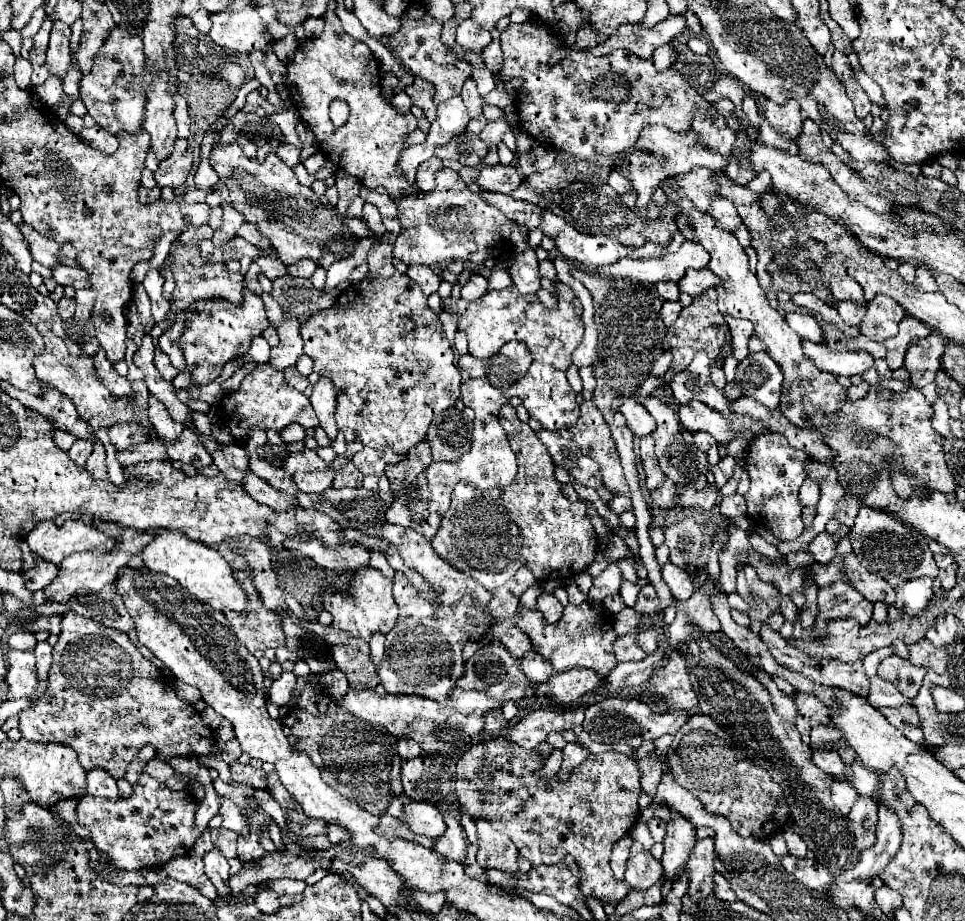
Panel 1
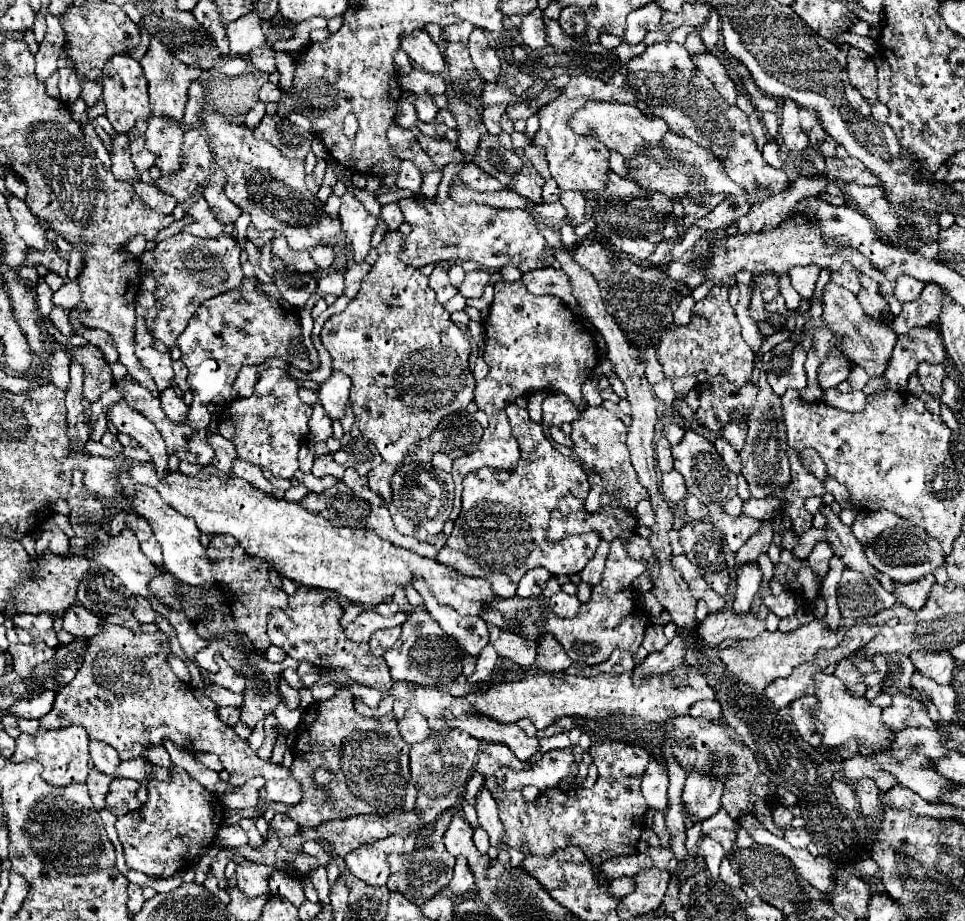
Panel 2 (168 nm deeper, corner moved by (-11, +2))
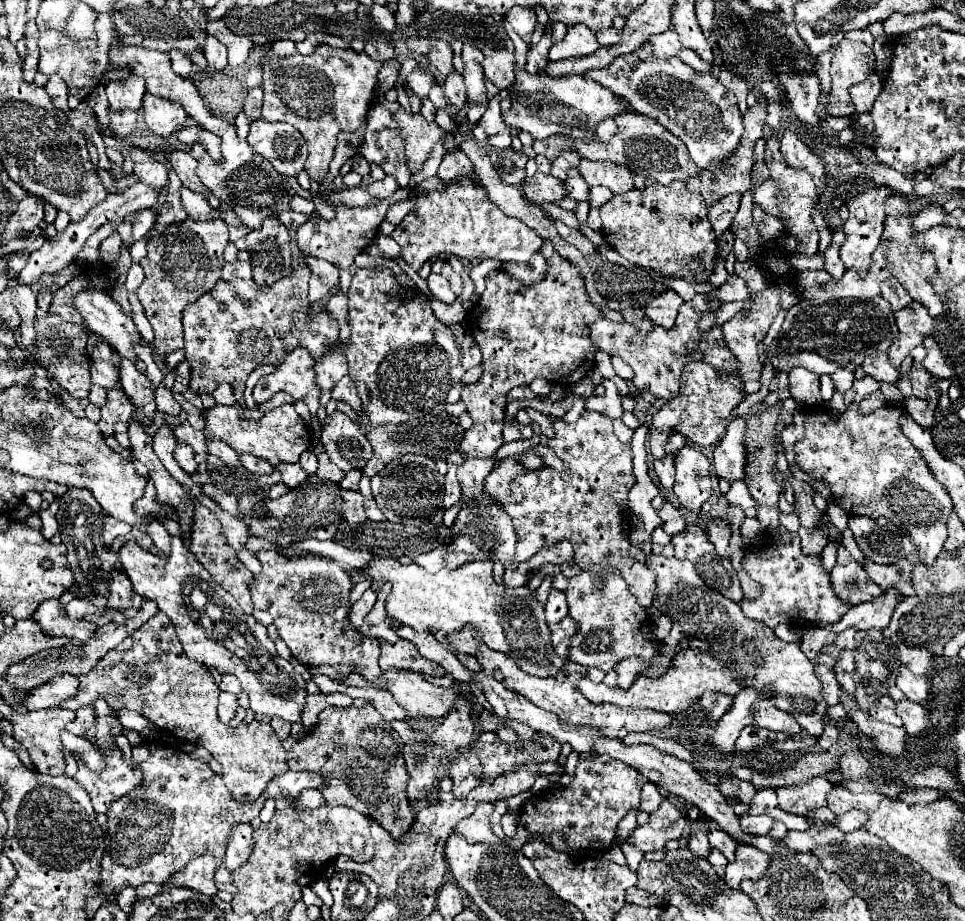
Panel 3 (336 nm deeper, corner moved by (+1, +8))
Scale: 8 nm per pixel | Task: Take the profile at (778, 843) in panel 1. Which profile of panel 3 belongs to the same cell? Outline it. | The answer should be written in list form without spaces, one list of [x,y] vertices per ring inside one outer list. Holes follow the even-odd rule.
[[[814,777],[810,783],[806,785],[798,785],[798,787],[778,787],[778,801],[780,801],[780,809],[786,813],[794,815],[804,815],[808,809],[814,807],[826,807],[826,799],[828,793],[834,785],[822,777]]]

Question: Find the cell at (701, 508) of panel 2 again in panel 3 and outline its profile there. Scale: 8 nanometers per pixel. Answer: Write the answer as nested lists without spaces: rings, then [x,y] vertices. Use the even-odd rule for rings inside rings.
[[[664,503],[664,507],[658,511],[660,519],[662,519],[662,529],[668,535],[676,535],[686,527],[686,519],[682,515],[682,511],[678,507],[674,507],[672,503]]]

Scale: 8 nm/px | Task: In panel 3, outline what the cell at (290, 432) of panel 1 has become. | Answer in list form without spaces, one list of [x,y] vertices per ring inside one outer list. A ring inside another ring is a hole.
[[[294,349],[276,371],[264,375],[254,387],[254,399],[257,403],[263,403],[283,390],[294,399],[302,399],[310,413],[316,415],[320,407],[320,393],[314,385],[314,359],[306,349]]]

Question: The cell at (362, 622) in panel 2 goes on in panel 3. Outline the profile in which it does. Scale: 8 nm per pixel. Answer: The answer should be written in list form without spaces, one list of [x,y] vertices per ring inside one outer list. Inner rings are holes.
[[[368,589],[368,591],[352,605],[352,609],[350,609],[350,613],[348,613],[348,621],[350,621],[350,625],[354,625],[354,629],[360,629],[364,617],[370,613],[370,609],[374,607],[374,603],[376,603],[376,593],[374,593],[374,589]]]

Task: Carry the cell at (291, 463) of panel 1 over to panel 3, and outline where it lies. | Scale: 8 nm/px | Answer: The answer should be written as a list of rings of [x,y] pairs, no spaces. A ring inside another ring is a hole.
[[[320,453],[320,455],[318,455],[318,471],[316,471],[316,475],[318,475],[320,479],[328,479],[328,481],[338,483],[338,481],[344,477],[344,471],[340,471],[340,469],[326,457],[326,453]]]

